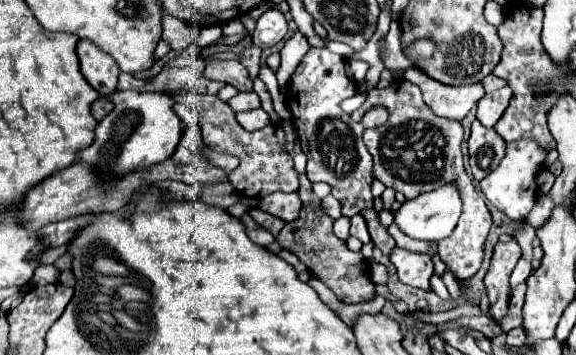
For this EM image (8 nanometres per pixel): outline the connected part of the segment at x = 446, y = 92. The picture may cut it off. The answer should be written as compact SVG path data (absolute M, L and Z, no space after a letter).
M415 67L405 71L405 79L415 83L421 89L423 101L427 103L427 107L431 107L435 115L441 115L443 119L453 119L453 121L461 121L485 93L481 83L451 87L451 85L437 83L435 79L429 79Z

